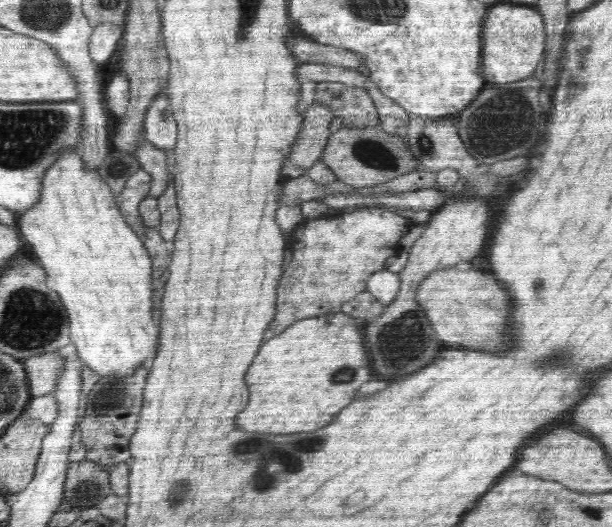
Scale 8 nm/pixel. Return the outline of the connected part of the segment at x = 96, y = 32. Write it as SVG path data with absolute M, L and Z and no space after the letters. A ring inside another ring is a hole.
M101 23L93 29L90 37L90 54L95 64L107 63L115 51L119 51L124 30L112 23Z

